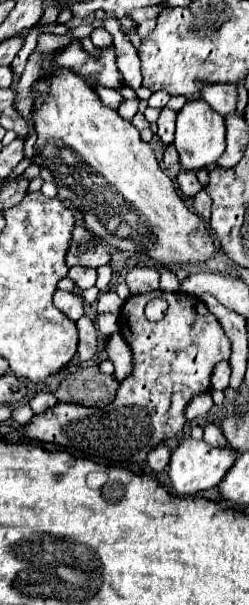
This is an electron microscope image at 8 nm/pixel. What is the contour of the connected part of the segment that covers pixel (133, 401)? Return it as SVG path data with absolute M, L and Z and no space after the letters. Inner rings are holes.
M153 291L145 295L133 295L125 301L119 313L119 333L133 351L133 375L121 381L117 397L107 409L87 409L83 405L57 403L49 411L35 415L25 423L19 433L27 439L55 443L61 447L83 445L99 447L93 451L101 461L113 463L143 463L147 453L157 443L175 437L185 425L185 405L193 395L211 389L211 371L219 361L227 361L231 355L231 341L225 335L221 323L209 313L199 297L187 293L165 293ZM163 297L169 303L165 317L157 323L147 321L143 309L155 299ZM99 417L99 421L95 421Z

